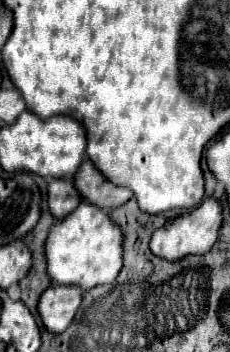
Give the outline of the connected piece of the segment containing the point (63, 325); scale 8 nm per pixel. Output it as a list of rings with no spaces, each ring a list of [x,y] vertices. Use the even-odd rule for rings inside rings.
[[[52,284],[50,288],[46,288],[46,292],[40,296],[38,302],[38,310],[42,314],[44,326],[56,334],[64,332],[72,324],[82,304],[82,296],[84,290],[80,286]]]

